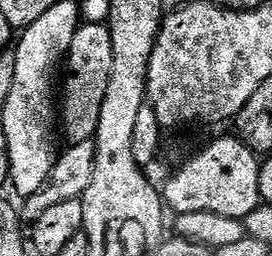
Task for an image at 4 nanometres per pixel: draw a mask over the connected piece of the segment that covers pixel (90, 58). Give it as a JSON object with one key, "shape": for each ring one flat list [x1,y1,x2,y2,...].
{"shape":[[81,23,66,57,67,68,68,77,64,80,64,108,62,104,62,132,63,135,65,132,69,136,69,141,86,142,93,139,98,130,98,120,102,118,102,102,106,102,106,88,110,86,110,76,114,70,114,42,107,23]]}

